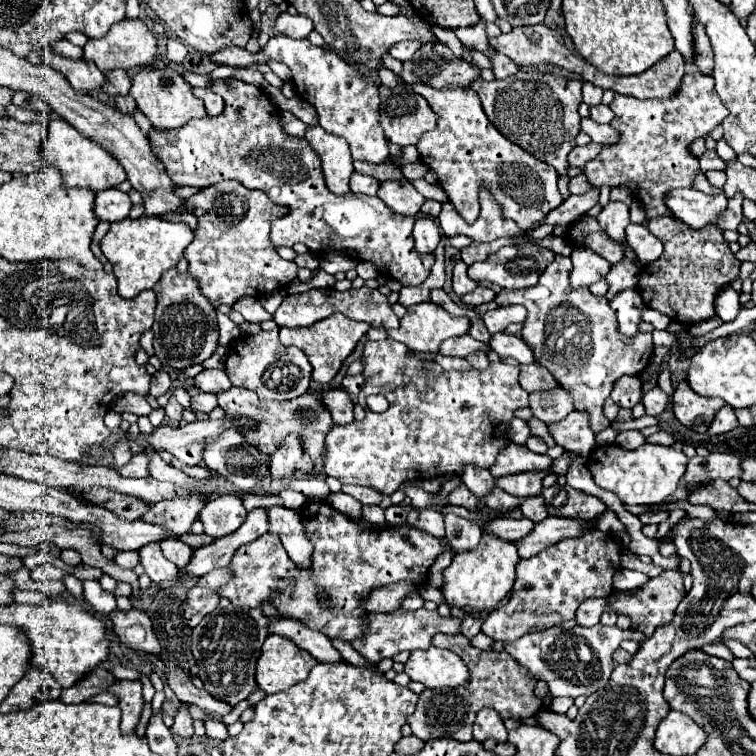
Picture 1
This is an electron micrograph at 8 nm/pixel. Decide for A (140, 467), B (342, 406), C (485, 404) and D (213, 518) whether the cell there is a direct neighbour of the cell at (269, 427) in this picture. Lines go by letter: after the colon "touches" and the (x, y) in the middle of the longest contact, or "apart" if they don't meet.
A: apart
B: touches (325, 408)
C: touches (324, 448)
D: apart

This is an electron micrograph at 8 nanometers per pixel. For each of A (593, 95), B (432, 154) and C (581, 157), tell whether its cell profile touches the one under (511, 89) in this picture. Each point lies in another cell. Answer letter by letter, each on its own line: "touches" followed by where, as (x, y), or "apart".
A: touches (581, 91)
B: touches (507, 137)
C: touches (569, 153)

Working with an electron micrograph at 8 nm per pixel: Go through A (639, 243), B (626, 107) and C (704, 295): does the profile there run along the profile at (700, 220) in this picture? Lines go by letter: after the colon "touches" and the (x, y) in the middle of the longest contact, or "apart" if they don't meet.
A: apart
B: touches (672, 190)
C: touches (689, 225)

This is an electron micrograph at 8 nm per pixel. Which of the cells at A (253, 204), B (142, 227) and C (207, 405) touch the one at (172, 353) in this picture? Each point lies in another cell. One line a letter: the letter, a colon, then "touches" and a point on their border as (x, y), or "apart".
A: touches (200, 289)
B: touches (161, 275)
C: apart

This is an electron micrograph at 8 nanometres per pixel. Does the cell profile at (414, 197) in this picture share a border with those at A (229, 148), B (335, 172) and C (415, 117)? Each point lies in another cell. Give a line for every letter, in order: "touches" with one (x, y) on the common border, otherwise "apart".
A: touches (392, 208)
B: apart
C: apart

